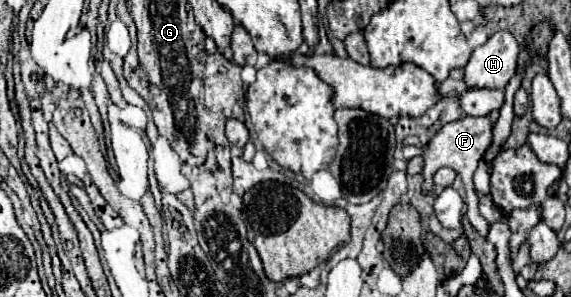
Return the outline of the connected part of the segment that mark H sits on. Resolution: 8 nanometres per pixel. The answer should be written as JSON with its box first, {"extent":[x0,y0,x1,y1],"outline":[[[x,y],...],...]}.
{"extent":[466,30,520,90],"outline":[[[508,30],[492,34],[486,44],[474,48],[466,64],[466,84],[478,88],[504,90],[508,80],[516,74],[520,44]]]}

